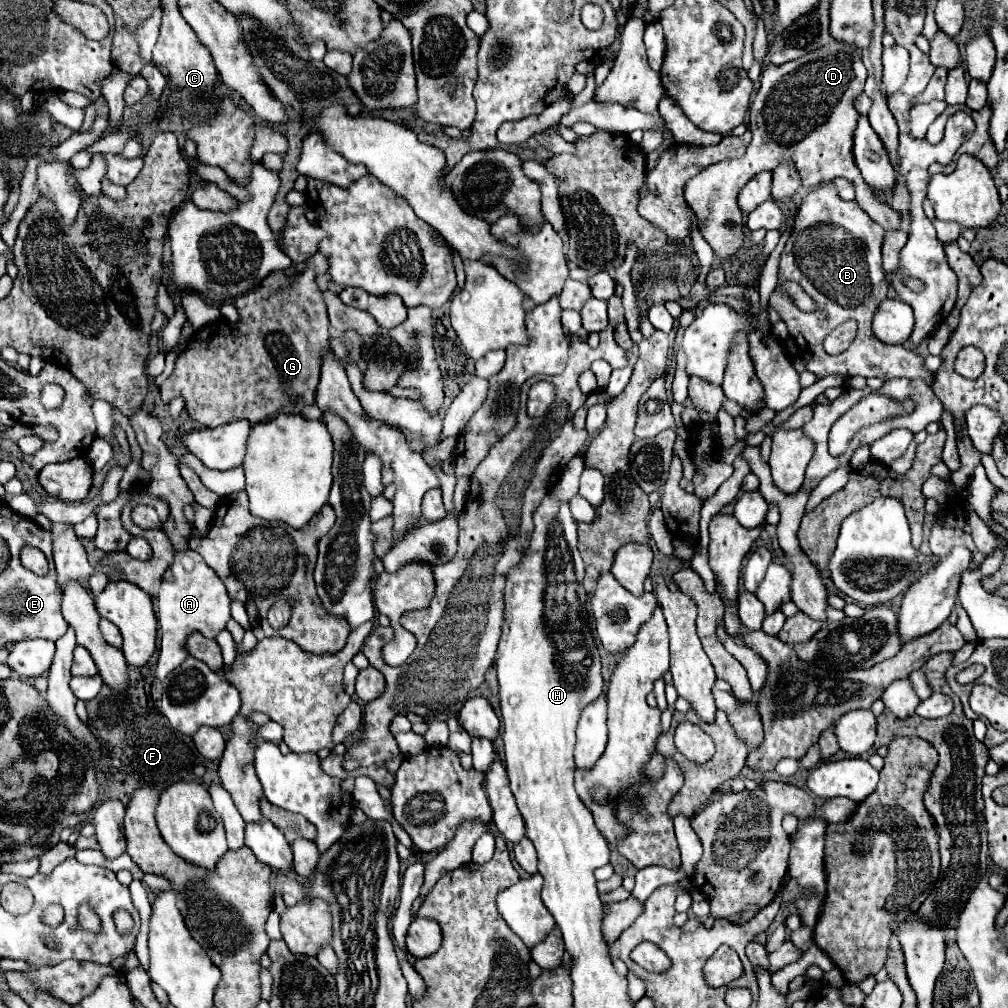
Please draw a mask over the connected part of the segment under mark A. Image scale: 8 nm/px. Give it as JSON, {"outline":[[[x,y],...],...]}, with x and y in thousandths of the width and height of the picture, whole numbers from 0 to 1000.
{"outline":[[[183,545],[173,551],[173,559],[165,564],[161,572],[155,610],[161,626],[159,648],[155,656],[155,672],[163,676],[163,672],[187,652],[183,638],[190,626],[198,626],[204,632],[214,632],[214,628],[224,622],[224,616],[228,614],[228,594],[214,566],[210,566],[210,563],[206,563],[194,547]]]}

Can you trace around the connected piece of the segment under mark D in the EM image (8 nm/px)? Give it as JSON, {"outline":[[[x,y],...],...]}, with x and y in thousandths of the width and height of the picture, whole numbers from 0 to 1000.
{"outline":[[[825,39],[821,45],[804,51],[802,55],[782,61],[778,64],[760,64],[756,74],[754,74],[754,86],[748,94],[746,106],[744,106],[744,130],[746,130],[746,140],[740,148],[740,152],[734,158],[722,158],[708,162],[706,166],[700,166],[694,174],[685,178],[681,182],[679,193],[683,203],[690,209],[694,217],[694,231],[696,235],[704,241],[708,251],[714,257],[724,257],[734,245],[736,245],[736,223],[737,212],[731,202],[734,188],[756,168],[768,170],[772,162],[776,160],[788,160],[798,186],[810,186],[813,182],[823,182],[829,176],[837,176],[847,182],[849,186],[849,201],[863,213],[865,219],[875,223],[879,229],[881,227],[893,227],[893,211],[887,209],[881,201],[873,199],[865,186],[857,180],[853,170],[849,170],[849,160],[845,158],[845,132],[849,130],[851,122],[851,110],[847,106],[851,94],[857,90],[857,80],[859,80],[859,66],[855,63],[853,51],[845,47],[845,43],[833,43]]]}

